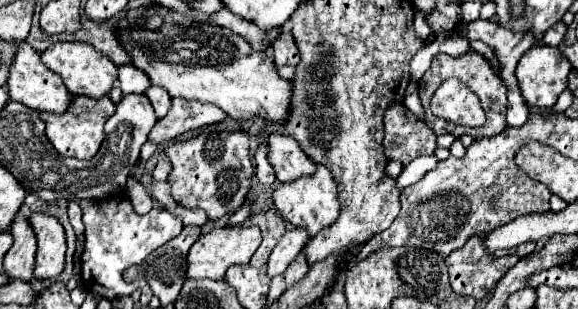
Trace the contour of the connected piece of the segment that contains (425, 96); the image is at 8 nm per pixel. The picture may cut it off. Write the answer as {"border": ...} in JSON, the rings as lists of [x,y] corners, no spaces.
{"border":[[[470,51],[462,57],[450,57],[446,53],[438,53],[434,55],[432,59],[432,65],[430,69],[426,71],[426,75],[422,77],[420,81],[420,99],[422,99],[422,105],[426,109],[426,125],[436,133],[436,135],[442,135],[442,133],[448,133],[448,121],[444,119],[438,119],[432,115],[430,111],[430,99],[434,95],[434,91],[438,89],[438,85],[444,81],[444,79],[450,79],[450,77],[458,77],[460,81],[464,81],[474,93],[478,93],[480,101],[482,101],[482,107],[486,111],[486,123],[482,127],[466,127],[466,125],[452,125],[452,135],[454,137],[460,137],[464,133],[472,135],[474,139],[482,139],[482,137],[492,137],[492,135],[498,135],[500,131],[504,131],[506,127],[506,87],[504,83],[500,81],[500,77],[494,73],[492,65],[476,51]]]}

